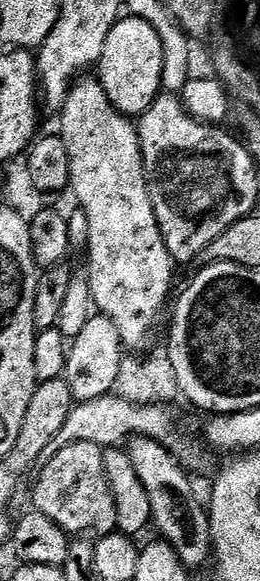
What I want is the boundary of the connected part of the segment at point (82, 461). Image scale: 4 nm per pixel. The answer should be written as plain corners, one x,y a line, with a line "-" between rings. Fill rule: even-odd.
74,440
64,446
58,447
37,480
37,489
33,492
36,511
51,518
51,522
58,524
70,537
84,537
87,534
84,532
107,536
117,527
117,515
103,470
103,448
85,440

